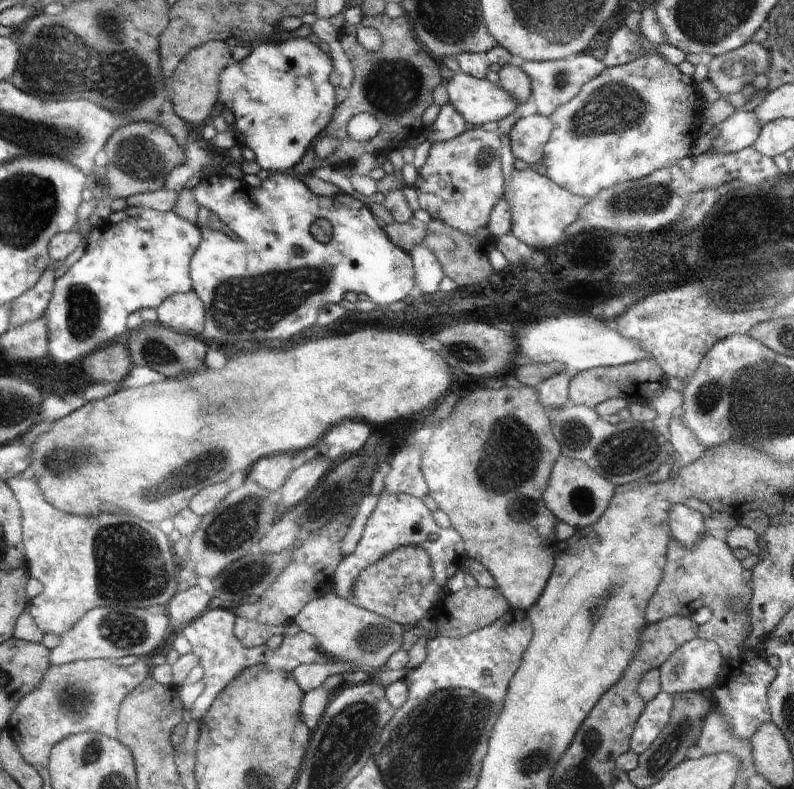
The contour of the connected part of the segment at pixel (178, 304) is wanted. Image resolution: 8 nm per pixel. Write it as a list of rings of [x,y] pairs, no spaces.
[[[195,291],[168,298],[164,306],[159,306],[160,322],[174,330],[202,336],[207,326],[207,306]]]

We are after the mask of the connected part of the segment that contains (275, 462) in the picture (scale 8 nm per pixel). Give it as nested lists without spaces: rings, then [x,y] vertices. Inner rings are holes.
[[[276,454],[276,456],[268,456],[268,458],[260,458],[260,462],[256,462],[248,474],[248,480],[260,482],[260,486],[264,486],[266,490],[280,490],[281,486],[288,480],[288,474],[292,472],[290,466],[290,456],[286,454]]]

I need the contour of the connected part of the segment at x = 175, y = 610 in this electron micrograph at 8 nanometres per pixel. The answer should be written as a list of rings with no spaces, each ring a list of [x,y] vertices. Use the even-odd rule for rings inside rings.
[[[198,586],[190,587],[186,591],[180,591],[166,609],[171,620],[176,624],[190,624],[206,614],[212,602],[212,596],[206,588]]]

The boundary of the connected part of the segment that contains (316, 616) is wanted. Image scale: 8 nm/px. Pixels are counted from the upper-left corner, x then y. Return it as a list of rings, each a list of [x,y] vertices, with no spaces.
[[[327,590],[314,600],[310,600],[296,615],[294,621],[301,631],[315,635],[319,639],[319,650],[328,659],[334,661],[338,658],[348,664],[372,668],[380,668],[380,664],[390,660],[392,654],[402,649],[402,640],[406,632],[399,623],[392,622],[380,614],[374,614],[347,599],[341,599],[333,591]]]

